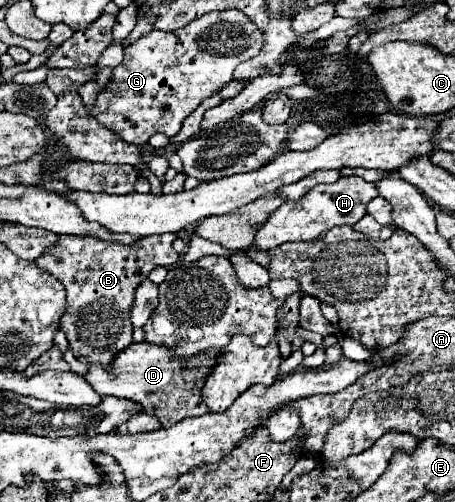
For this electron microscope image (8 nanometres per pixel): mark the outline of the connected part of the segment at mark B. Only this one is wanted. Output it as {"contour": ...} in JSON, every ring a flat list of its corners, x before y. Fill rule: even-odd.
{"contour":[[163,233,143,237,135,247,119,247,119,243,99,243,99,239,71,239,71,235,63,235,59,237,59,247,51,247,43,259,37,259,37,265,57,277,67,289,67,311,61,317,61,331,67,335,69,347,77,359,107,369,115,355,133,343,131,303,135,301,135,289,155,267,171,267,181,261,181,255,171,247,175,239,175,233]]}

